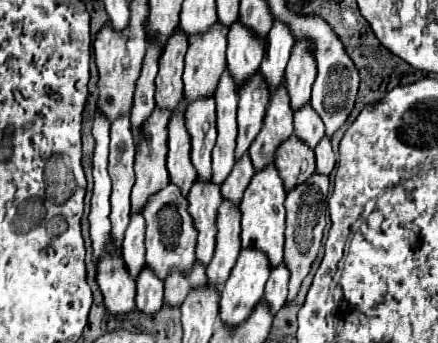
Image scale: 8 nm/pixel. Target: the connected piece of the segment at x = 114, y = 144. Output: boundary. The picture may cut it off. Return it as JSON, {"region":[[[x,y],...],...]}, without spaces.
{"region":[[[118,117],[110,127],[110,179],[112,179],[112,243],[120,251],[124,231],[130,221],[130,191],[134,185],[134,143],[130,137],[130,119]]]}

